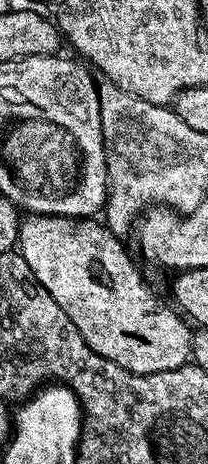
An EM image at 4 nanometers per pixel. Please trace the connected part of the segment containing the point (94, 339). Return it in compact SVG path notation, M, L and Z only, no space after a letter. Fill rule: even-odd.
M31 215L19 226L17 251L25 263L29 263L31 276L45 287L45 291L49 291L49 295L53 295L53 299L57 299L57 307L73 319L73 327L81 331L85 343L89 343L97 355L117 363L117 367L125 367L125 371L130 373L173 371L188 364L192 360L192 326L170 304L159 305L150 287L143 282L138 267L123 250L122 243L107 229L106 224L95 219L74 221L69 217Z

